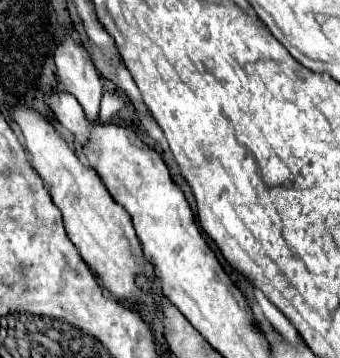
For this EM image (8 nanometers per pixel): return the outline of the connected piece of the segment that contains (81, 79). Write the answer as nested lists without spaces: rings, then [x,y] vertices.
[[[66,37],[56,53],[56,75],[58,75],[58,91],[72,93],[84,109],[88,121],[98,121],[98,109],[102,101],[102,81],[96,73],[96,67],[88,59],[86,49],[80,41]]]

